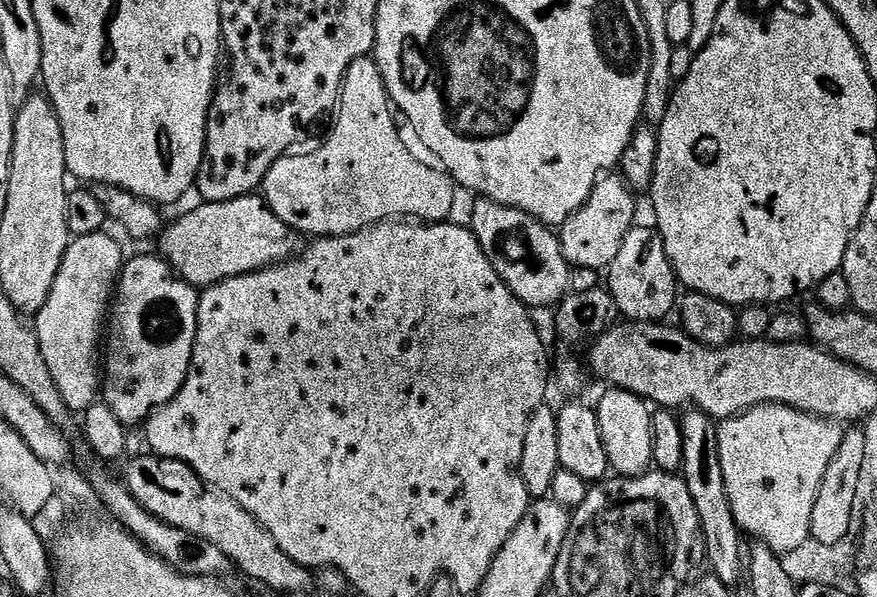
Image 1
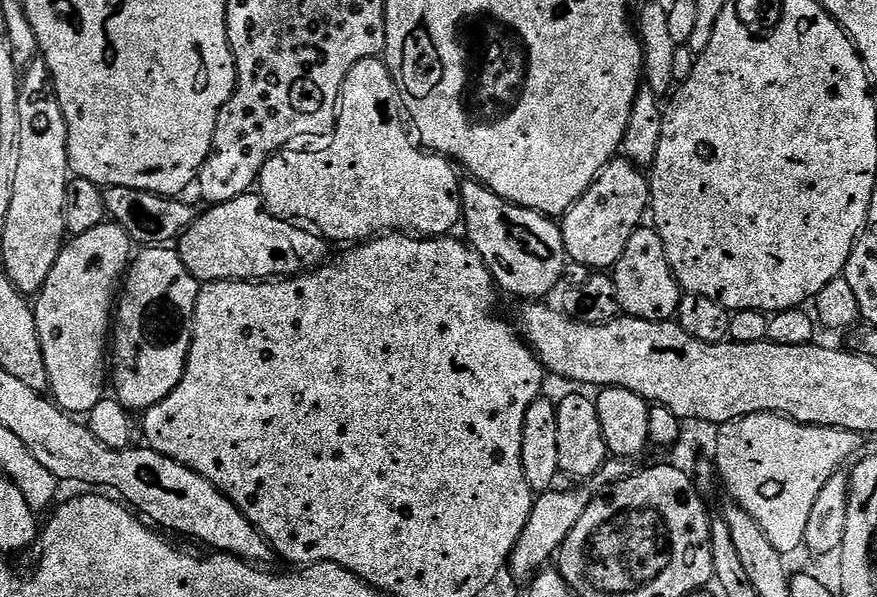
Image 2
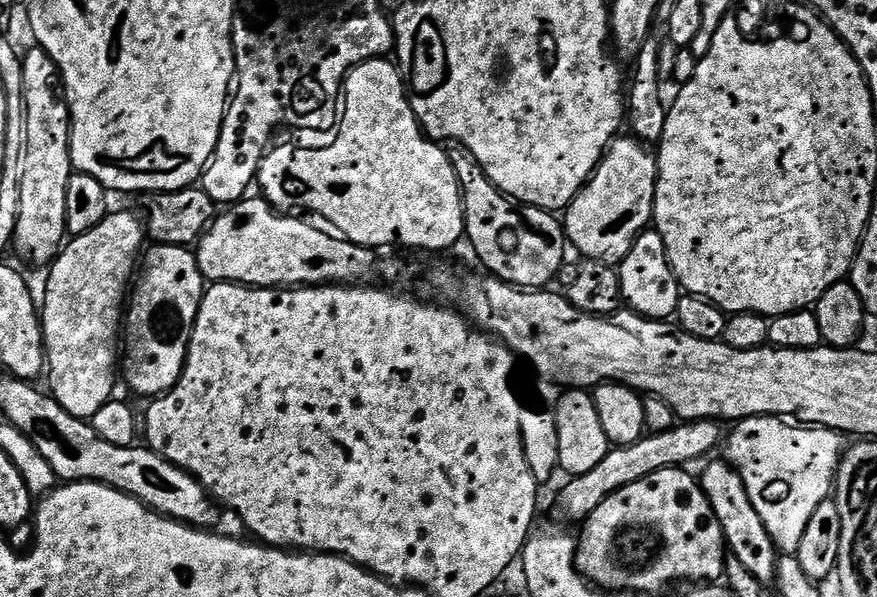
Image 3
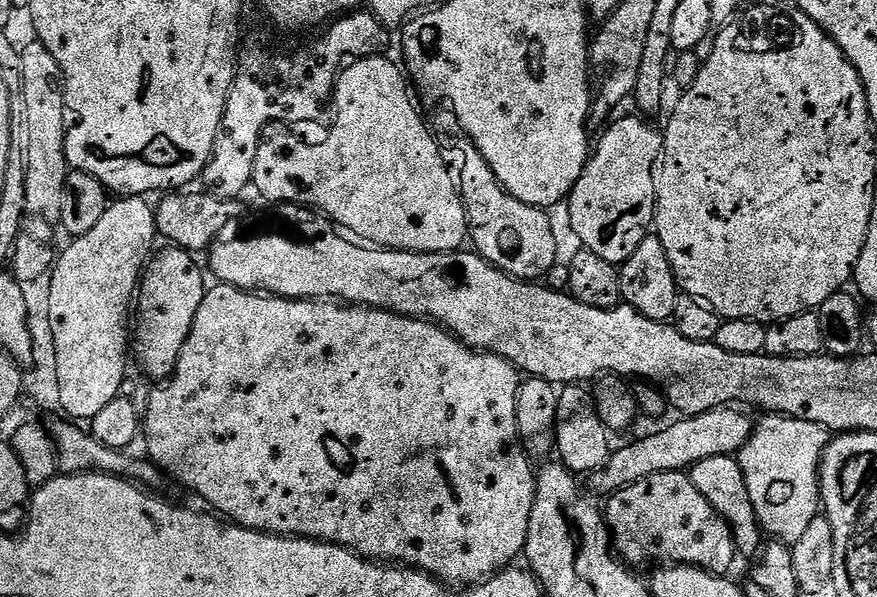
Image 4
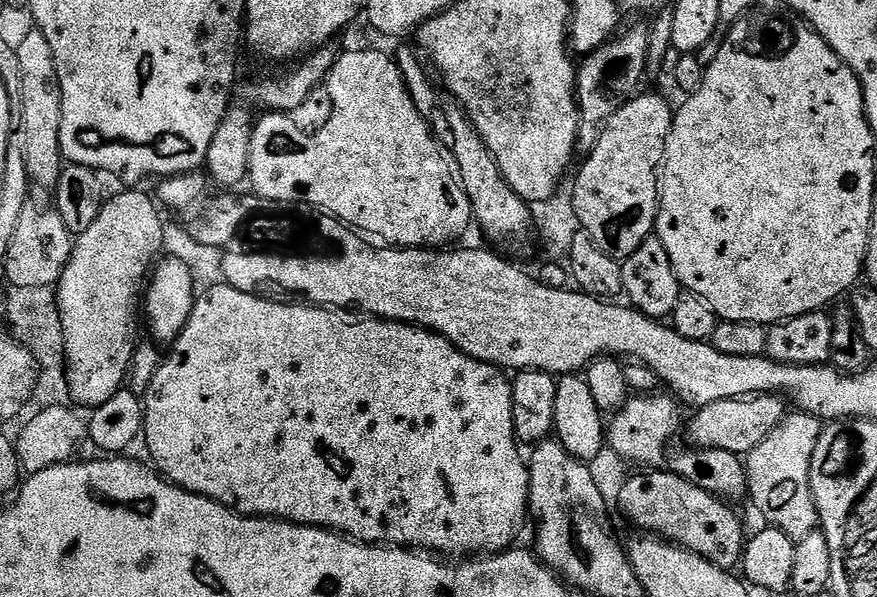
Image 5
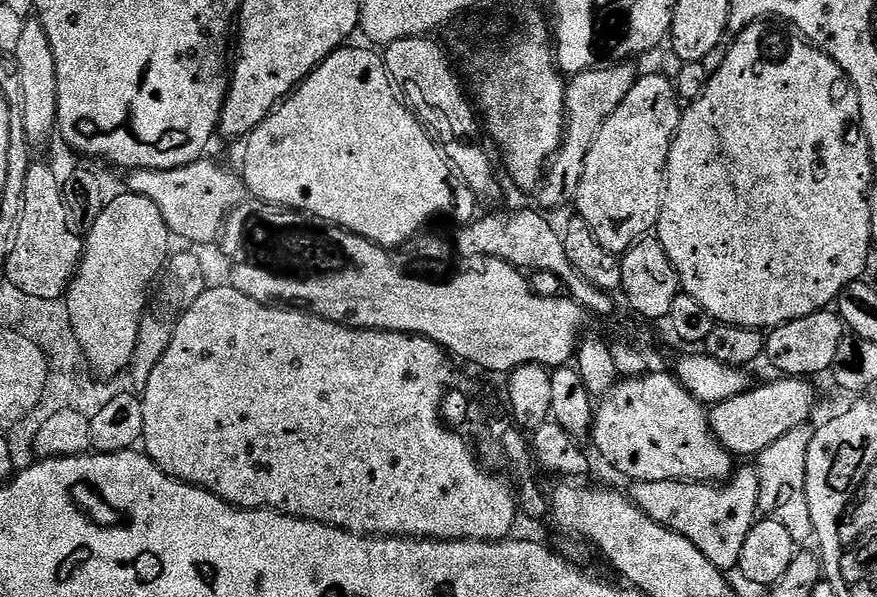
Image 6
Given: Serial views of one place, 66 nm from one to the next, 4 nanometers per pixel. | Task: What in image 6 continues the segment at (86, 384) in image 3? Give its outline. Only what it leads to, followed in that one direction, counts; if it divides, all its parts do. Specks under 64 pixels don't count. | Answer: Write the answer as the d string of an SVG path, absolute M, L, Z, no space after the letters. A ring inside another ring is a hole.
M133 192L123 195L111 197L98 214L98 222L88 229L79 283L72 288L72 321L103 378L129 367L139 326L149 307L148 287L165 271L170 257L170 233L158 206Z

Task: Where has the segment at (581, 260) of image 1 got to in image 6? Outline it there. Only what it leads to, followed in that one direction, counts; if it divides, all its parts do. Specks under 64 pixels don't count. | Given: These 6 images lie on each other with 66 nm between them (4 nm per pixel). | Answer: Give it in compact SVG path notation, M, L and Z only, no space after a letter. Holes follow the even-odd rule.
M641 75L636 85L622 98L618 110L606 118L606 126L594 138L594 146L590 146L590 154L586 154L586 166L582 170L582 182L576 191L574 208L577 208L579 219L590 226L594 238L606 250L623 254L636 243L645 239L660 221L662 197L666 187L668 155L672 139L680 125L682 100L677 95L676 85L664 76Z

